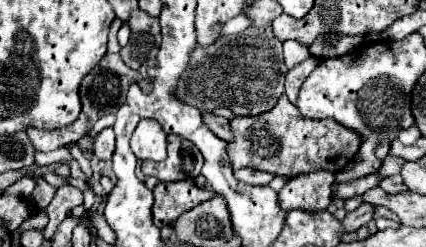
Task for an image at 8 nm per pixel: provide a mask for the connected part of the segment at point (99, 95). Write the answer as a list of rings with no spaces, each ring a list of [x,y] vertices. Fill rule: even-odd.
[[[106,54],[106,56],[102,58],[102,62],[82,80],[82,86],[80,86],[82,112],[80,112],[80,116],[78,116],[76,122],[68,124],[68,126],[62,128],[62,130],[54,130],[54,132],[38,132],[36,128],[28,128],[28,130],[26,130],[26,134],[28,134],[28,138],[30,138],[32,146],[34,146],[34,150],[36,150],[36,152],[50,152],[50,150],[56,150],[56,148],[60,148],[60,146],[68,146],[70,142],[78,142],[78,140],[96,124],[96,120],[98,120],[102,114],[114,114],[114,112],[120,108],[120,104],[126,100],[128,86],[130,86],[132,82],[136,82],[136,76],[138,76],[138,72],[130,70],[130,68],[122,62],[120,54]]]

